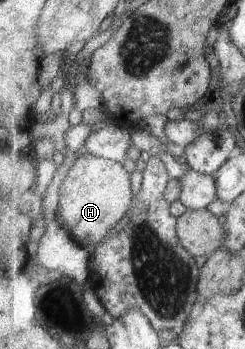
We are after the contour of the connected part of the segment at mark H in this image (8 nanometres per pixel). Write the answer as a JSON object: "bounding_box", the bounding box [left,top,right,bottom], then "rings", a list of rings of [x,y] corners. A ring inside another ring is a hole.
{"bounding_box":[59,153,133,249],"rings":[[[91,153],[77,159],[61,185],[59,208],[65,223],[77,237],[77,241],[90,249],[112,231],[121,219],[130,213],[133,200],[131,174],[121,162],[109,160]]]}

